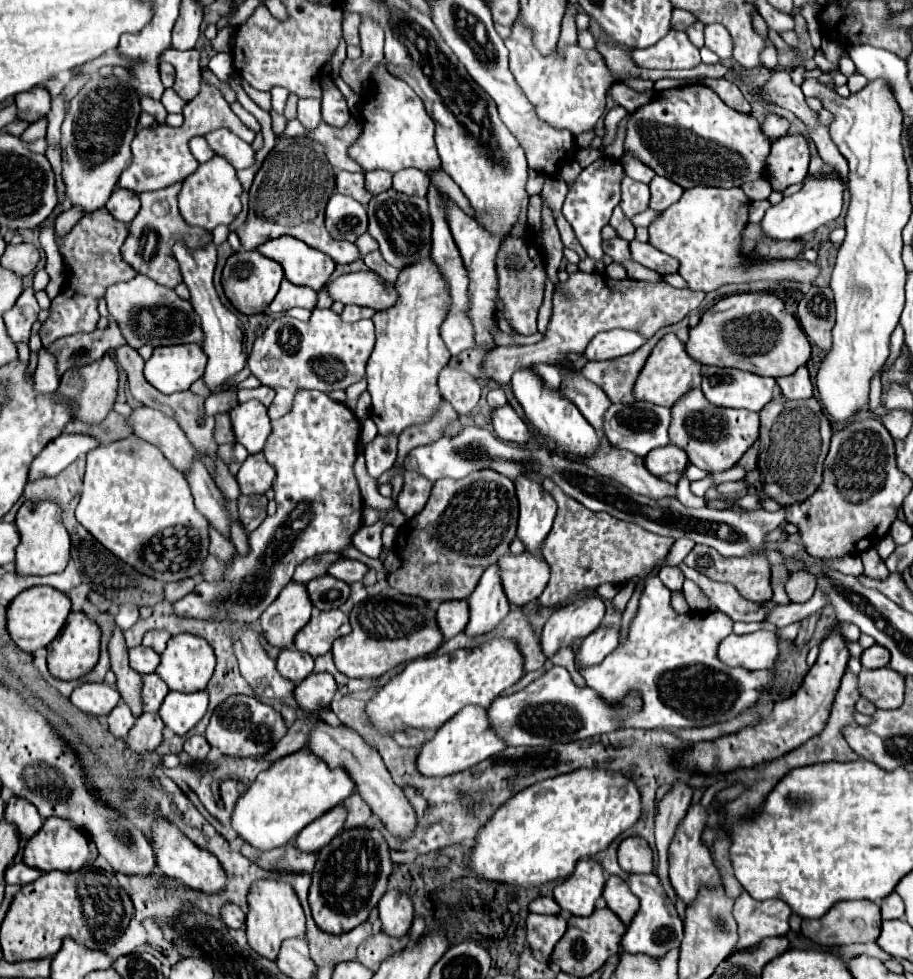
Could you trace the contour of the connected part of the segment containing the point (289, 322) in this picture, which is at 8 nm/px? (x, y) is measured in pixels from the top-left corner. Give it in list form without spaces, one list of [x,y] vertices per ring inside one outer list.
[[[334,310],[312,312],[308,322],[300,322],[290,316],[276,318],[266,332],[254,342],[248,358],[250,372],[276,392],[274,402],[268,408],[272,420],[290,412],[296,390],[312,388],[322,392],[346,390],[354,382],[364,378],[364,366],[374,348],[374,324],[372,320],[342,322]]]

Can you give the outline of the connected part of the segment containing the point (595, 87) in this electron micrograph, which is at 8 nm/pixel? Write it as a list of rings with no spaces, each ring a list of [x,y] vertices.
[[[518,18],[514,20],[512,34],[504,44],[510,52],[512,74],[542,120],[554,128],[568,128],[574,134],[592,130],[592,124],[596,124],[604,114],[608,88],[618,80],[598,50],[584,50],[576,42],[566,48],[556,46],[554,54],[542,56],[534,46],[534,34],[530,34],[530,28],[522,26]]]

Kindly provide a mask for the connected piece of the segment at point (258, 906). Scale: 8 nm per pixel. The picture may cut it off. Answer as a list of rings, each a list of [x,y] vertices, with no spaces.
[[[262,878],[250,886],[248,896],[248,914],[246,914],[246,936],[248,944],[254,952],[276,960],[280,944],[286,938],[304,938],[306,934],[306,920],[304,910],[298,902],[298,894],[294,894],[294,888],[286,882],[278,882],[274,878]]]

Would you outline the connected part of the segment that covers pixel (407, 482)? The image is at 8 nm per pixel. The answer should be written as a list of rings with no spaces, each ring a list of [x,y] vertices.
[[[404,472],[404,488],[398,496],[398,508],[412,518],[414,514],[418,514],[430,496],[432,490],[432,482],[428,478],[422,478],[422,474],[414,474],[414,472]]]

